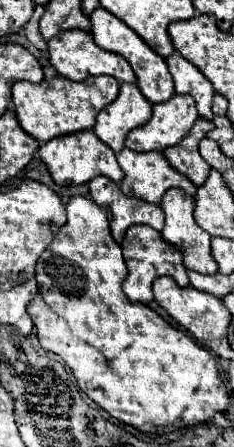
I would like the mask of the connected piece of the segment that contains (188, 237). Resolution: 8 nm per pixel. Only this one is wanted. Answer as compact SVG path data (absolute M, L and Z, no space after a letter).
M170 188L164 196L162 196L162 202L160 202L160 208L164 210L166 214L166 226L162 230L162 236L166 242L174 244L182 256L184 256L184 266L188 270L196 270L200 274L216 274L218 270L218 264L216 260L212 258L210 254L210 234L206 234L194 220L194 198L184 194L184 190L176 190L176 188Z

